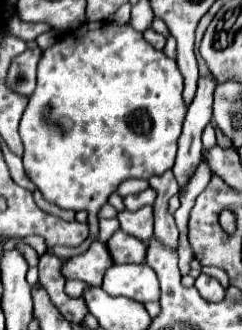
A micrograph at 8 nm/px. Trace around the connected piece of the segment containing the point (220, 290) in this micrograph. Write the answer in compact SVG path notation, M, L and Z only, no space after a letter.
M204 273L196 279L196 289L198 289L198 293L200 293L202 297L206 297L208 301L222 301L224 295L226 295L226 289L224 289L214 277L204 275Z

